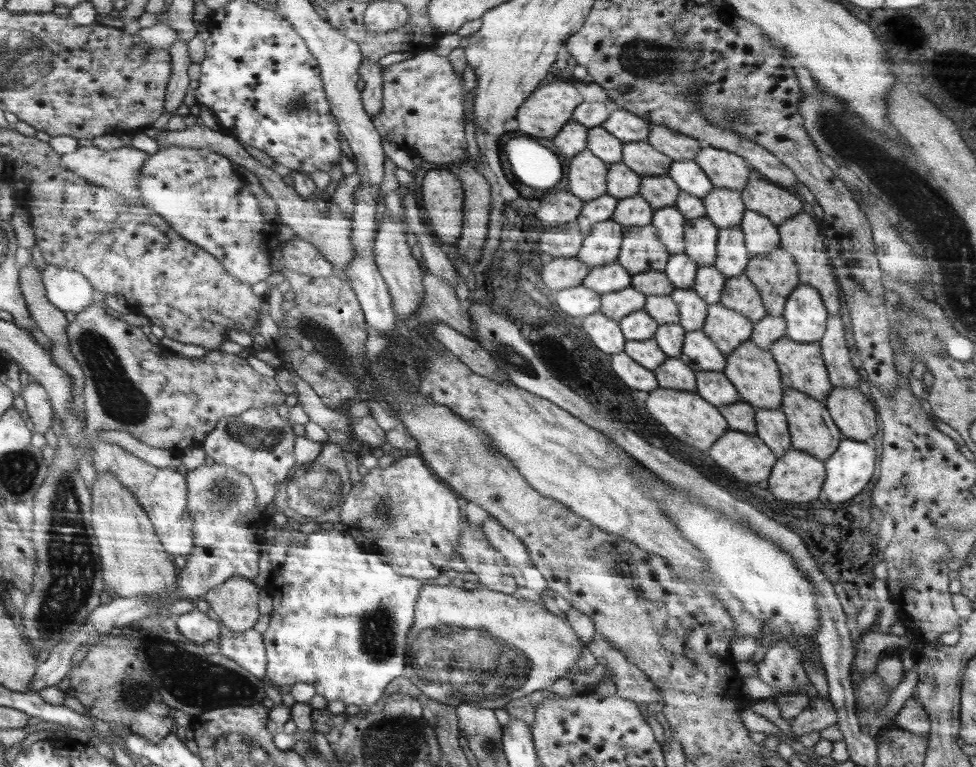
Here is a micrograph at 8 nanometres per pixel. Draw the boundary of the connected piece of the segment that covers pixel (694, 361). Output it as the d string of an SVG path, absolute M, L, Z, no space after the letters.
M703 329L687 331L679 359L694 373L701 371L724 372L726 358Z

